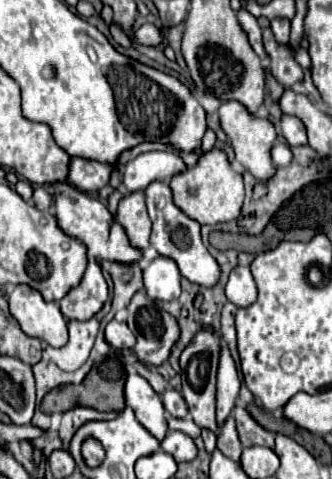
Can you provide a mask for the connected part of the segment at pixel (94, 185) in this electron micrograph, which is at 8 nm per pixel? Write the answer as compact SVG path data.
M72 157L70 159L70 173L68 181L76 185L78 189L86 193L96 193L100 191L110 179L110 165L82 159L82 157Z

